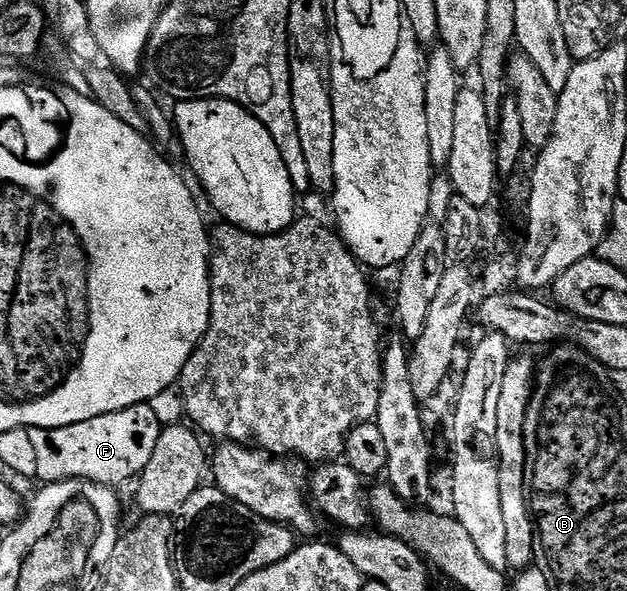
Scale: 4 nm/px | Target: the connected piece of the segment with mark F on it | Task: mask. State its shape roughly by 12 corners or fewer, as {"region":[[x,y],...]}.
{"region":[[147,403],[33,427],[41,484],[135,480],[161,430]]}

